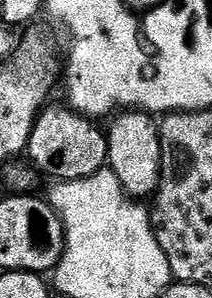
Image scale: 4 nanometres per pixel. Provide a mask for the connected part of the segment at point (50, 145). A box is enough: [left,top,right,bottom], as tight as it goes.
[27,107,109,184]

